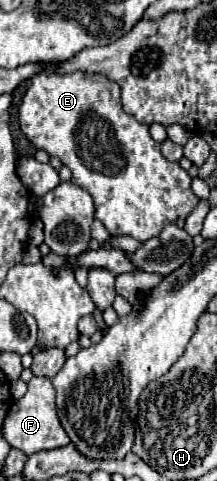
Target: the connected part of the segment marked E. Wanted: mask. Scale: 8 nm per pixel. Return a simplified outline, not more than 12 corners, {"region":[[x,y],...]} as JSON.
{"region":[[41,71],[19,123],[147,241],[199,203],[121,87]]}

